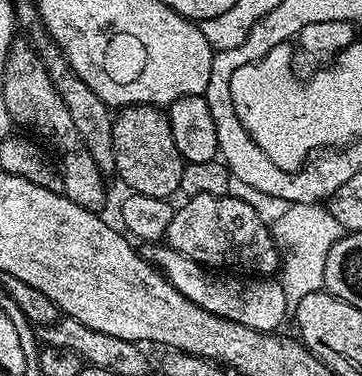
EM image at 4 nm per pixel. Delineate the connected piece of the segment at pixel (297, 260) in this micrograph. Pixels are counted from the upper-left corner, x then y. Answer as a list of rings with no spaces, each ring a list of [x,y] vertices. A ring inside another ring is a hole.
[[[295,202],[287,205],[273,221],[271,234],[275,245],[285,251],[280,266],[279,282],[284,288],[287,307],[296,308],[300,300],[319,293],[325,287],[324,266],[332,244],[345,237],[346,231],[340,220],[336,219],[329,207],[321,203],[304,204]],[[286,250],[289,252],[286,253]]]

